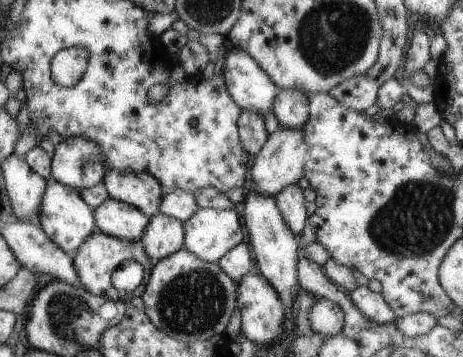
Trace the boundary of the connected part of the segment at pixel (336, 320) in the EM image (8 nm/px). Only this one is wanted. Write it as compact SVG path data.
M319 297L309 311L309 320L315 333L333 336L343 331L345 317L343 309L329 299Z

